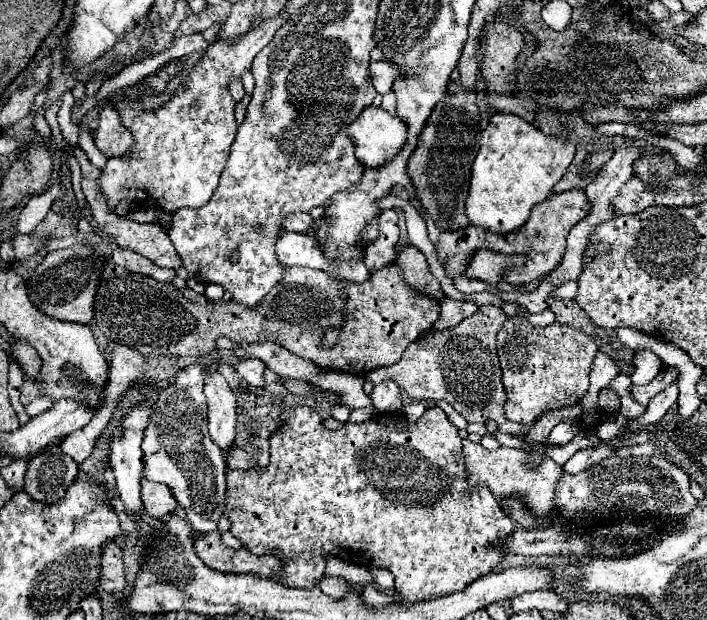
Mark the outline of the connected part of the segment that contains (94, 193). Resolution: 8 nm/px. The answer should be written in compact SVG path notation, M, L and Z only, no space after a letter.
M46 113L46 119L48 119L50 127L52 127L53 143L59 148L71 146L73 149L73 154L80 164L80 169L82 169L82 191L84 191L84 195L86 195L86 199L88 199L88 205L90 205L90 209L92 209L92 217L96 219L96 223L98 223L98 225L102 225L102 227L104 227L104 231L106 231L106 233L110 233L110 235L116 239L116 243L118 243L120 247L134 249L134 251L138 251L140 255L148 257L150 261L154 261L154 263L156 263L156 265L160 265L160 267L172 267L172 269L182 267L180 257L176 255L176 249L172 247L172 241L168 239L168 233L166 233L164 229L160 229L156 223L136 223L136 221L120 219L116 213L112 213L112 211L108 209L106 199L102 197L100 187L98 187L100 169L98 169L98 167L94 167L94 165L88 161L86 153L84 153L80 147L70 145L69 142L62 137L62 133L60 133L60 129L58 129L58 123L56 123L56 113L52 113L52 115L50 115L50 113Z

